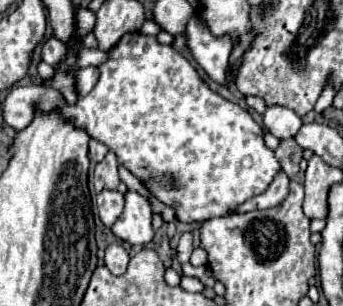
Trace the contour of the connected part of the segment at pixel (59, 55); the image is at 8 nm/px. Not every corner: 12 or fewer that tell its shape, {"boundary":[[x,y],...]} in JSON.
{"boundary":[[55,35],[43,43],[41,57],[57,65],[65,55],[65,43]]}

